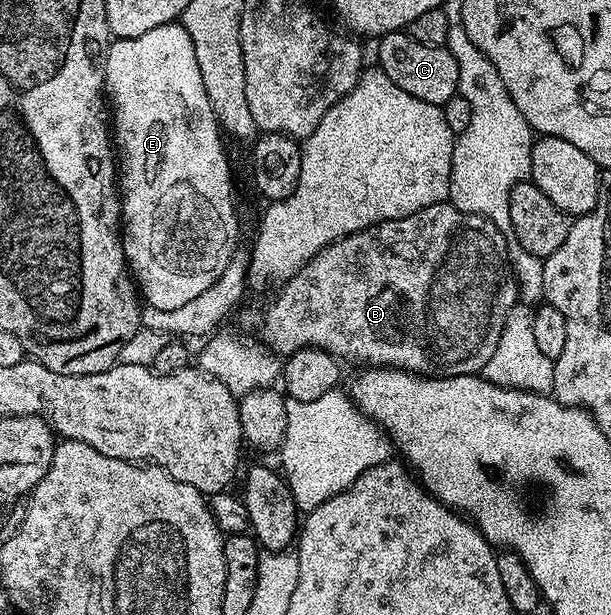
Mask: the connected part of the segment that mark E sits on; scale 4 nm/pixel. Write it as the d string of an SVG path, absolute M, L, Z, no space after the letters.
M171 23L152 27L152 31L144 31L144 35L124 37L115 40L106 53L106 83L108 101L114 104L112 109L112 141L116 146L116 173L120 178L120 200L122 203L122 250L126 256L127 266L136 282L141 300L149 308L160 311L176 311L176 307L184 307L184 303L192 303L196 295L204 295L220 275L224 275L224 267L239 252L238 249L238 209L234 206L234 173L230 170L230 157L222 146L223 130L214 114L212 103L201 79L200 66L192 39L181 23Z

